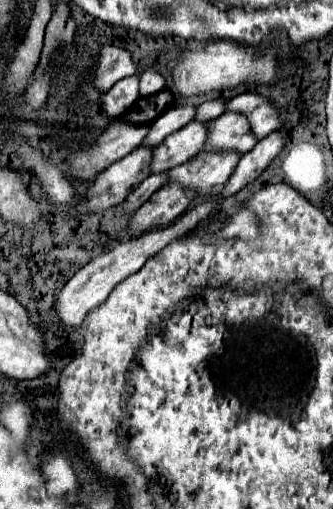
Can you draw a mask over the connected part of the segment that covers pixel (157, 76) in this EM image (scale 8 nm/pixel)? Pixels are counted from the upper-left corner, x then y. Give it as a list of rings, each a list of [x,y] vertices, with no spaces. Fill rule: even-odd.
[[[147,69],[147,71],[141,75],[141,85],[139,85],[141,95],[159,93],[163,87],[165,87],[165,79],[163,79],[163,75],[161,75],[159,71]]]

